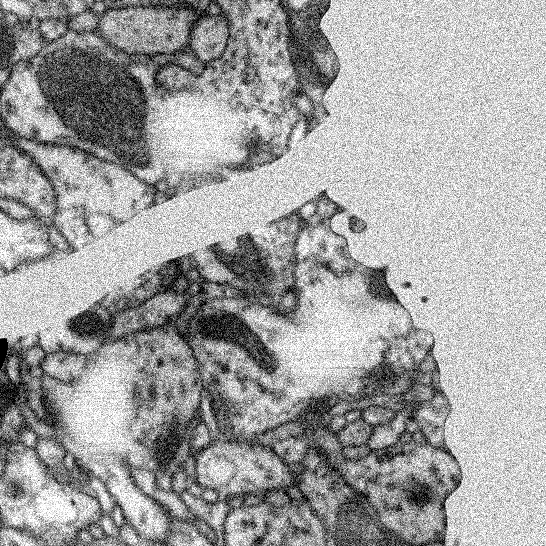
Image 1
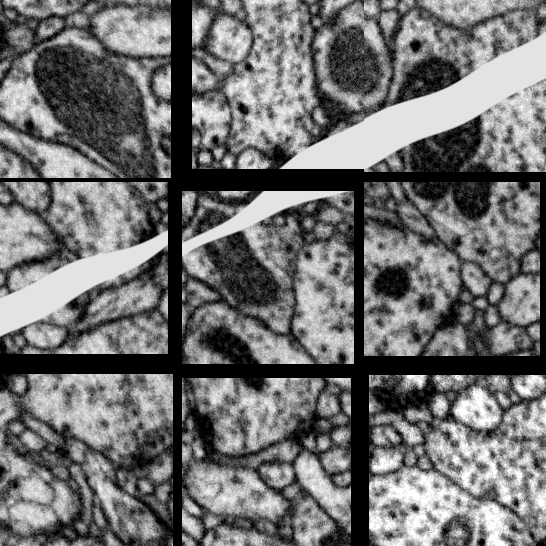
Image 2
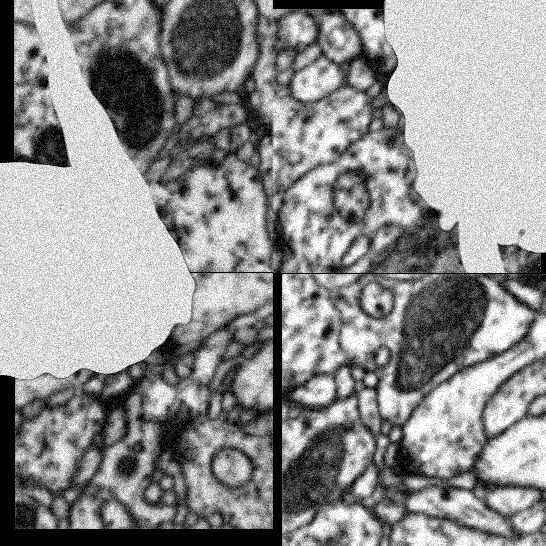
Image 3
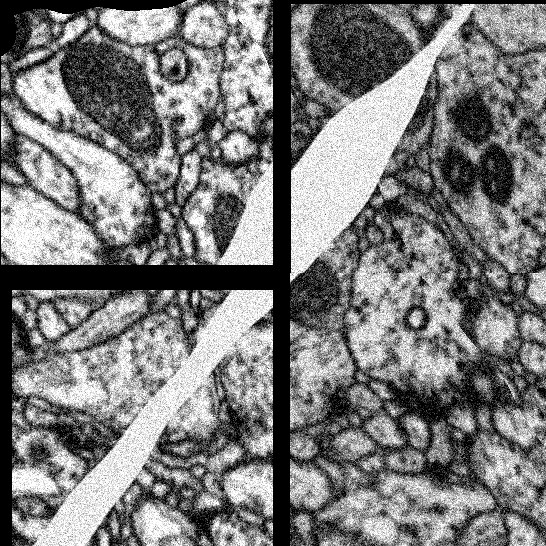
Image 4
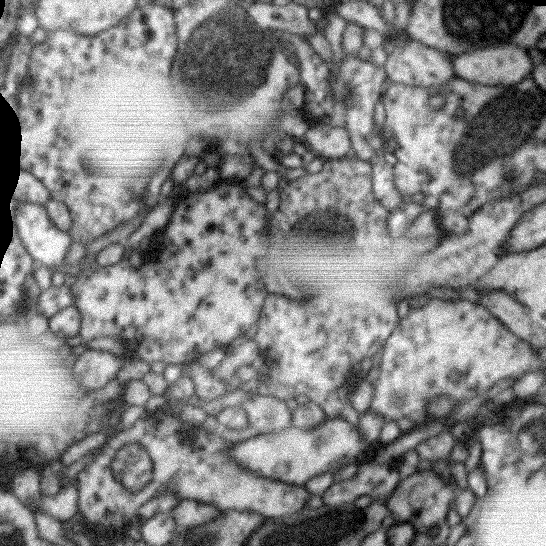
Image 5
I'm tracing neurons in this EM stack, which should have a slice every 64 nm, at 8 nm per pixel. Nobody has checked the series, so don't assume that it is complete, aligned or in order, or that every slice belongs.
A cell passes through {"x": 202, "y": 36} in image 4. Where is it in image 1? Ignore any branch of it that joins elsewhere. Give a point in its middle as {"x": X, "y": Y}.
{"x": 208, "y": 39}

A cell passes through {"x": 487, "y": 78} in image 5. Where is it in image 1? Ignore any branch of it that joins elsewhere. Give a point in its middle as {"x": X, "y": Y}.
{"x": 152, "y": 31}

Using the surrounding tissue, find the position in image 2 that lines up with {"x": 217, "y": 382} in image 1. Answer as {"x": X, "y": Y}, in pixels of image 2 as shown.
{"x": 204, "y": 402}

